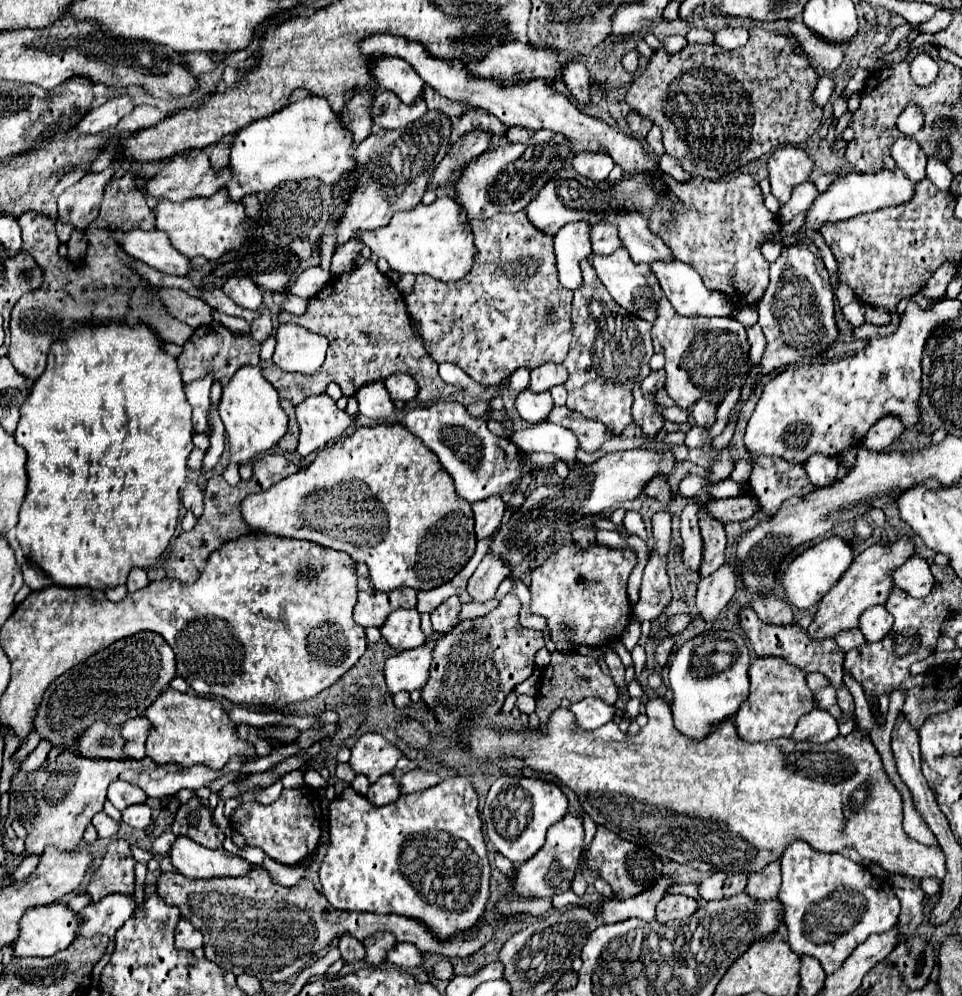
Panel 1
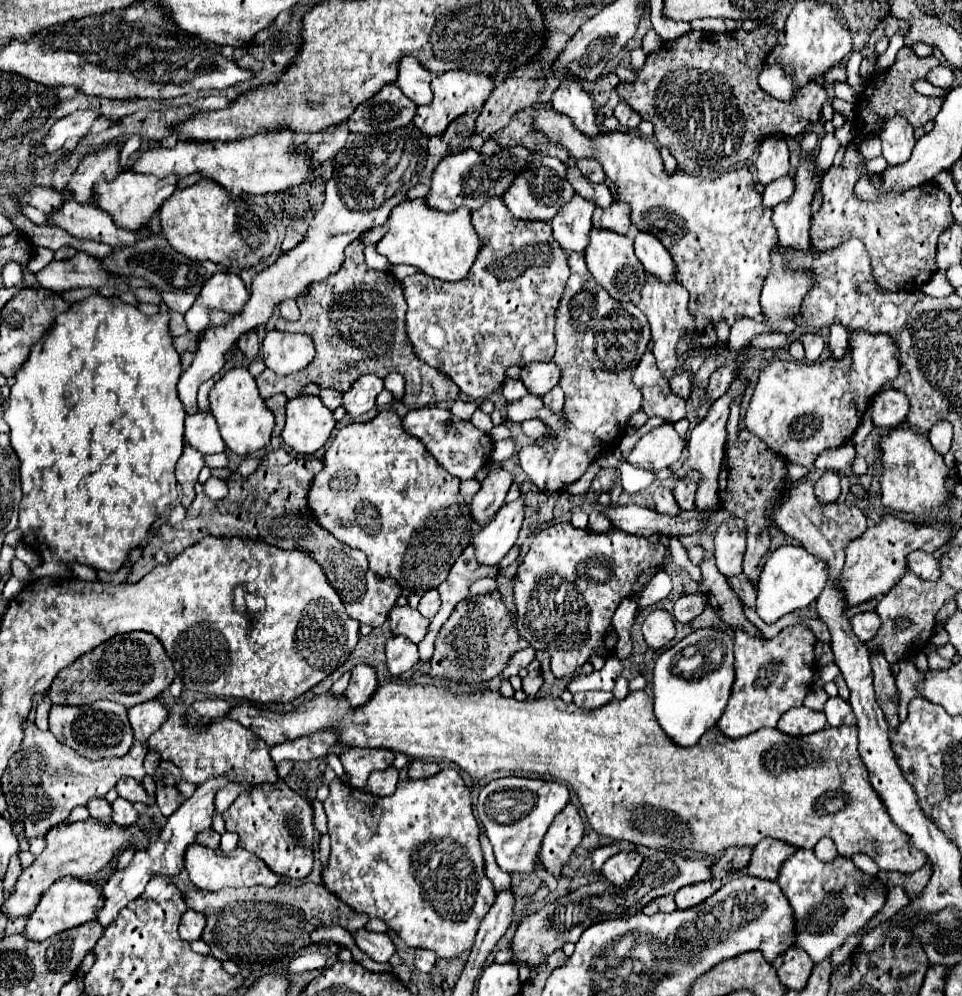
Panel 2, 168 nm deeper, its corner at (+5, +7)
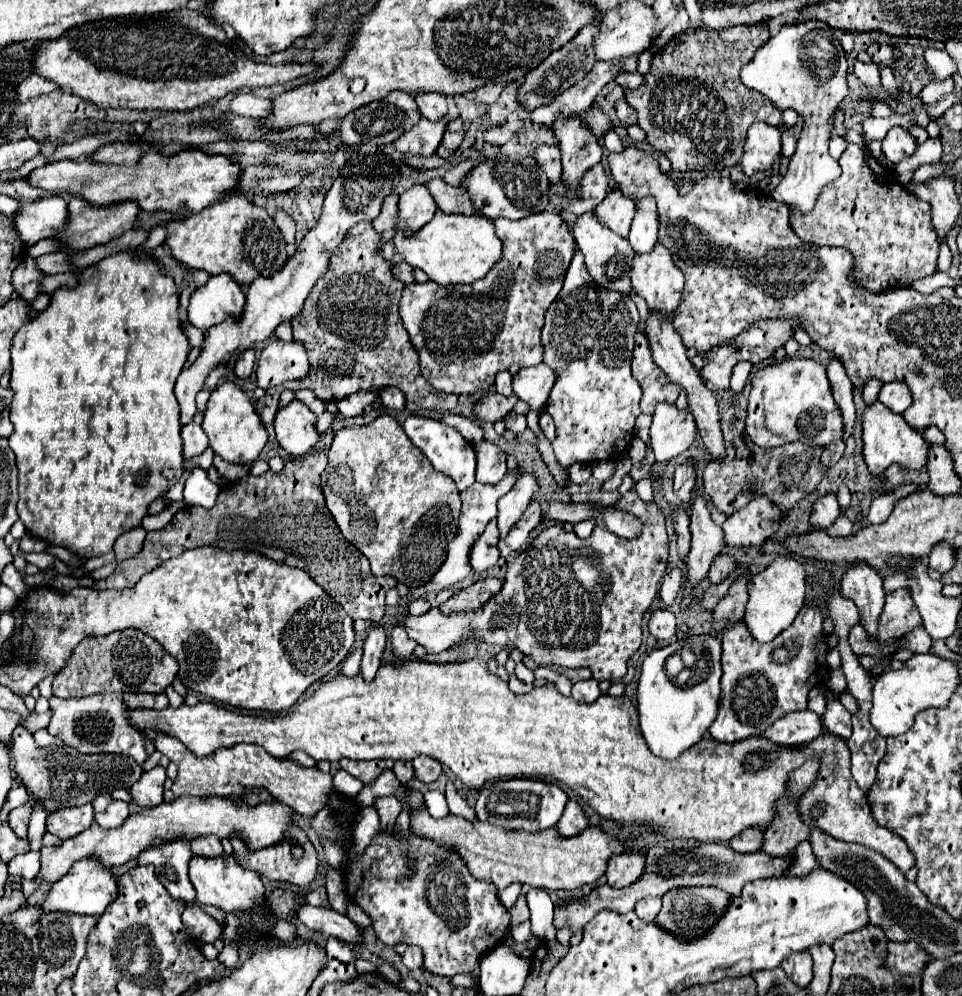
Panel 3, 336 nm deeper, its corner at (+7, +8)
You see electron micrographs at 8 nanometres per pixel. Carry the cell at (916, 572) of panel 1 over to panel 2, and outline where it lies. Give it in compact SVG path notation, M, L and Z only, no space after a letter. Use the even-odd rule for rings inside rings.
M912 551L908 555L908 571L918 575L924 581L936 581L940 577L938 561L924 551Z

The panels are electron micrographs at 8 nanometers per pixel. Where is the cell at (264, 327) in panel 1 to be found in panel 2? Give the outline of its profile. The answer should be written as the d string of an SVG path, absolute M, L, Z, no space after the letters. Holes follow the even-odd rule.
M256 331L244 333L244 337L240 337L240 341L238 341L238 347L240 347L240 351L246 353L246 357L252 361L252 359L258 355L258 347L260 347L260 341L258 341Z

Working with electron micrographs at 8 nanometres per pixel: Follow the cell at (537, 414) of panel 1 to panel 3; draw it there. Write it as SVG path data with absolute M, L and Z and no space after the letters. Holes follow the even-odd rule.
M502 370L498 372L496 376L496 392L502 394L502 396L512 396L512 376L508 370Z

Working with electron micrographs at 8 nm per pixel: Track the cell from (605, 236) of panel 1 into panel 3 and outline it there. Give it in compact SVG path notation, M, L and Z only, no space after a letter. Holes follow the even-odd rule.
M614 190L606 196L606 200L602 204L596 206L596 216L618 236L628 238L630 232L630 222L634 218L634 202L626 196L622 196L622 192Z

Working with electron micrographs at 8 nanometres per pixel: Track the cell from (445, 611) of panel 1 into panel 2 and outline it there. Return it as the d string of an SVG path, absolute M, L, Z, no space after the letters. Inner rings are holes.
M430 589L428 593L422 595L420 599L420 605L418 605L418 611L426 617L426 619L432 619L440 609L440 595L436 589Z

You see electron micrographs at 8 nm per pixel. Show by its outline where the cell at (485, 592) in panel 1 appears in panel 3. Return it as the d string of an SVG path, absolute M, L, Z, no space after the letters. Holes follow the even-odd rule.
M532 472L520 474L516 480L514 488L498 500L498 528L500 528L500 538L508 534L508 530L514 526L514 522L526 512L528 504L536 496L540 484Z

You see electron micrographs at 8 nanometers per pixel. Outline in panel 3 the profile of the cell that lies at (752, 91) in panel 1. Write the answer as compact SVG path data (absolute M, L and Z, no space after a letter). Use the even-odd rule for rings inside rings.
M766 24L720 32L690 28L674 36L654 56L642 86L626 92L628 104L638 112L638 126L646 132L646 142L670 160L672 170L712 172L736 166L750 124L758 120L774 126L782 124L782 112L762 94L744 88L738 76L740 68L754 58L754 52L768 38Z

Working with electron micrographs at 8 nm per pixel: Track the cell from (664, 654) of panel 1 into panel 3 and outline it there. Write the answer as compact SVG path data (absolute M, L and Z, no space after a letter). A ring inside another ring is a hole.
M654 610L648 622L648 632L658 640L668 640L676 632L674 614L668 610Z

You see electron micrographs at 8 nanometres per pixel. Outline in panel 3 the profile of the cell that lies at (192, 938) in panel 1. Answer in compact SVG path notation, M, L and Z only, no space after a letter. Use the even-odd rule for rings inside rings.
M188 904L184 914L182 914L182 922L186 926L188 936L192 936L194 940L200 942L216 942L222 938L222 930L224 926L214 920L210 914L206 914L200 906L196 904Z

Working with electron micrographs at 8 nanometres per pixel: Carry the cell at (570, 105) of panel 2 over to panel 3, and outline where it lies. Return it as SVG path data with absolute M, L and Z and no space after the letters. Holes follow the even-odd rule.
M578 116L570 120L560 118L554 124L554 136L560 140L562 166L564 166L562 178L574 190L584 172L592 164L600 162L602 148L596 136L578 120Z

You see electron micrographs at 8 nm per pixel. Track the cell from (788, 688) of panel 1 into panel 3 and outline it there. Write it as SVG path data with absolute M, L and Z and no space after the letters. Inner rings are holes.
M814 598L802 606L794 624L768 644L756 642L742 620L722 632L722 698L718 718L708 728L714 740L732 744L760 736L774 720L806 708L810 688L822 685L829 673L822 624L824 614Z

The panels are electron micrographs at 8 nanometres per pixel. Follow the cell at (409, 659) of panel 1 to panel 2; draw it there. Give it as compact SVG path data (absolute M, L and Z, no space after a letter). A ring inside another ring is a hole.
M396 635L386 641L386 665L394 677L400 677L402 673L410 671L418 663L418 659L420 657L416 643L408 641L406 637Z

